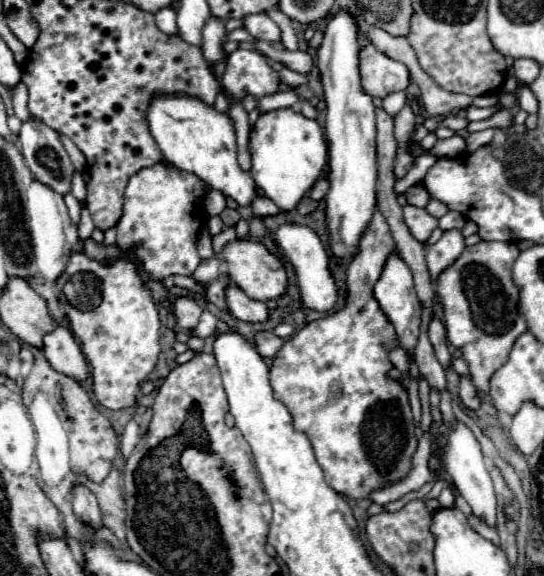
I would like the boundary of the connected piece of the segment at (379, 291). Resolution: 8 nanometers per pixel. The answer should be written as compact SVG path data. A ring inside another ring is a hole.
M392 253L384 265L382 277L378 279L376 287L374 287L374 297L378 299L382 311L388 315L390 323L396 329L398 335L398 343L400 347L408 353L408 357L414 355L414 347L418 343L418 335L420 335L420 323L422 323L422 305L420 299L414 291L414 283L412 283L412 273L408 271L408 265L396 255Z

